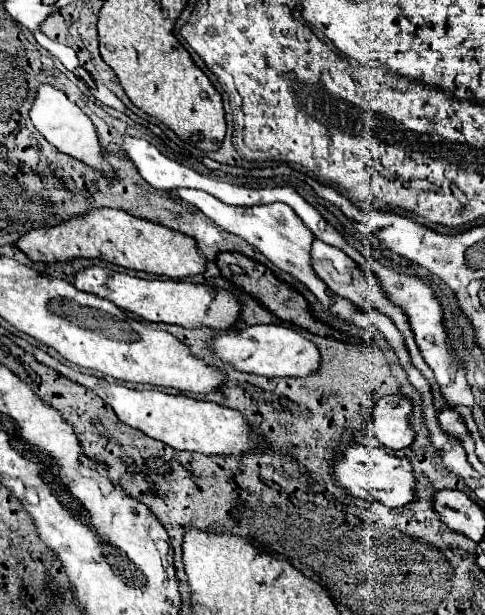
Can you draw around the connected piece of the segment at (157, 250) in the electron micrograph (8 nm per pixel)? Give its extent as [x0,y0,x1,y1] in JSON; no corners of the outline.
[16,209,206,279]

